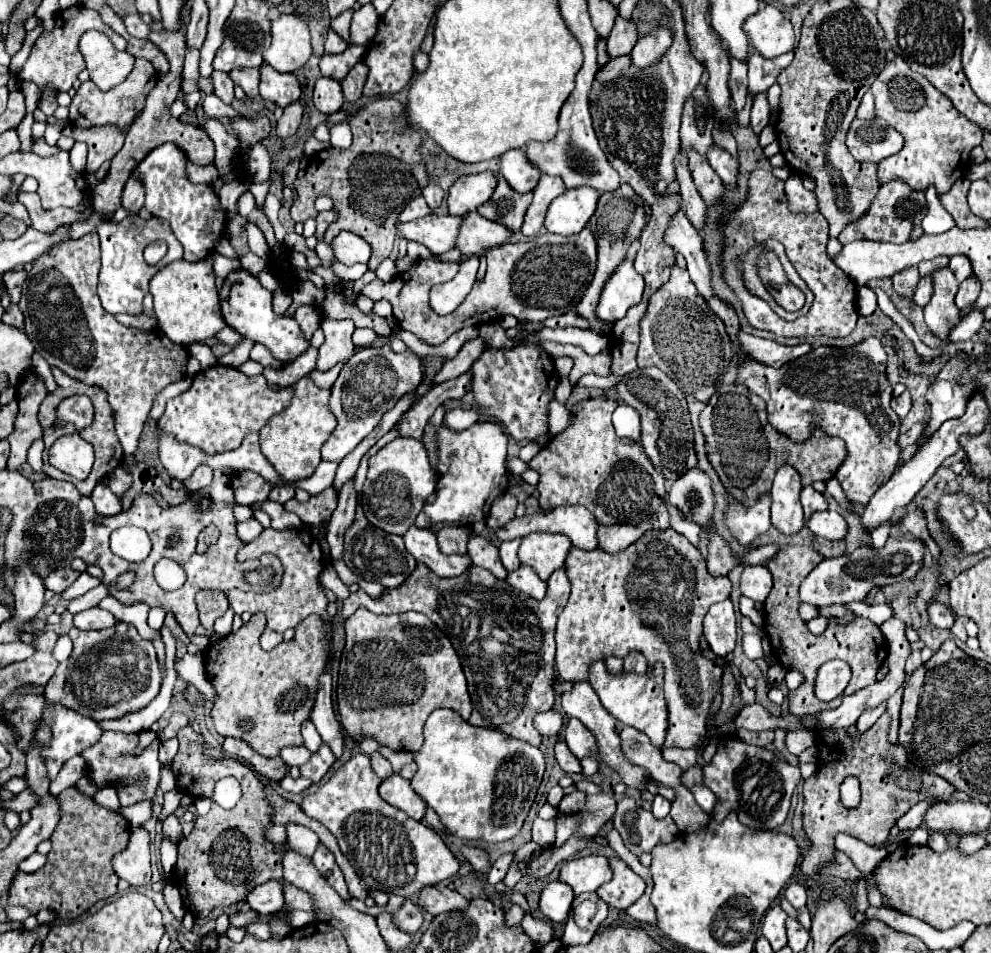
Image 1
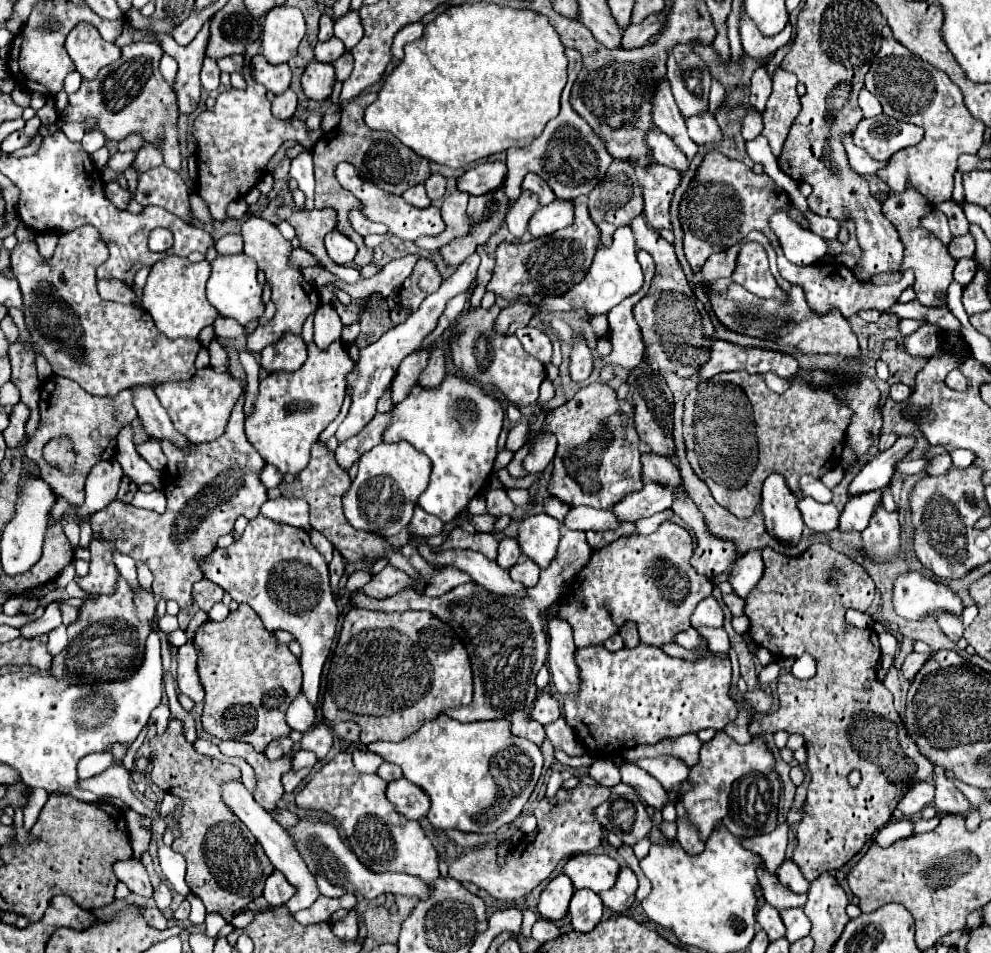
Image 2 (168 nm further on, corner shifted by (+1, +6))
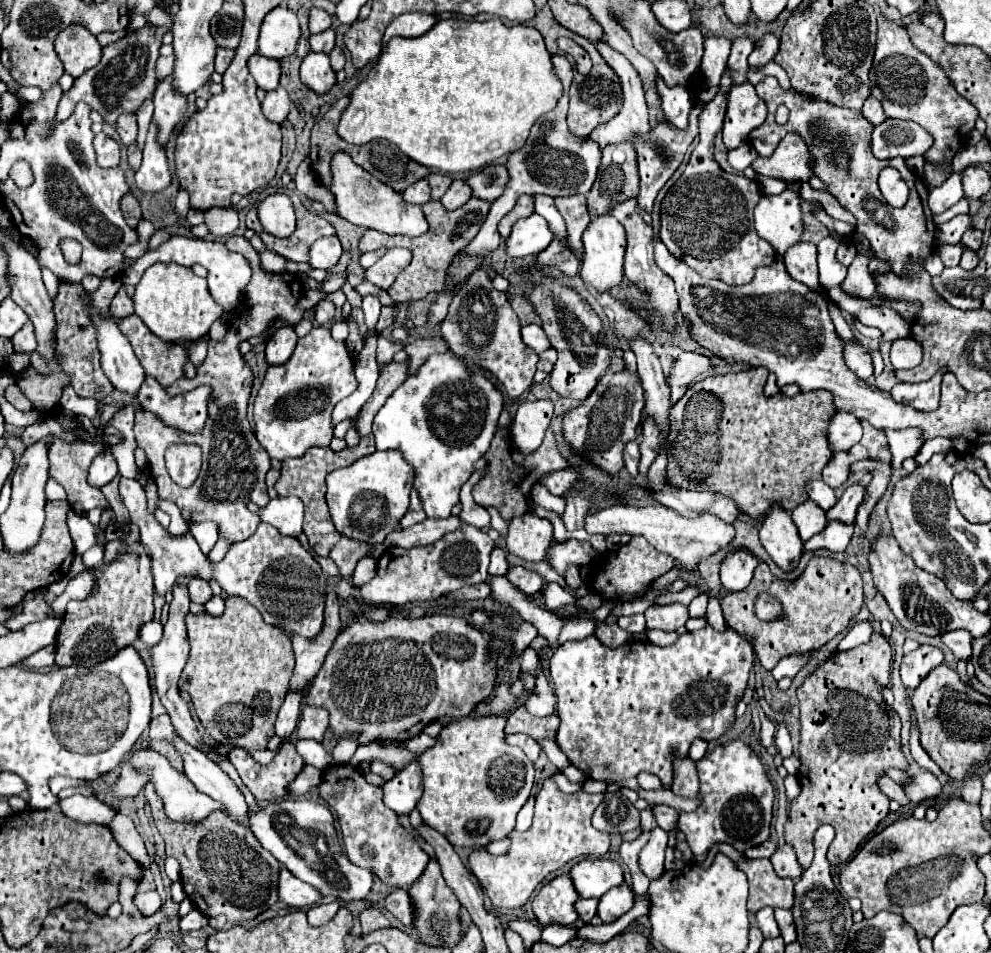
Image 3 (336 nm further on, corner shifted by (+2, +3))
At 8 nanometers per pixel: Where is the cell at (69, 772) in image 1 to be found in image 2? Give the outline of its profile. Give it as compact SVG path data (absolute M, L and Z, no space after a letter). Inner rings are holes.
M33 789L27 804L23 807L24 827L28 831L36 823L39 813L46 803L48 796L48 792L44 789Z

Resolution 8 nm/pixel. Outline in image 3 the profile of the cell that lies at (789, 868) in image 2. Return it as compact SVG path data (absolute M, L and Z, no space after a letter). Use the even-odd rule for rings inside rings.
M788 844L778 846L774 856L770 856L770 862L780 878L798 878L798 874L802 874L802 866L798 864L792 846Z

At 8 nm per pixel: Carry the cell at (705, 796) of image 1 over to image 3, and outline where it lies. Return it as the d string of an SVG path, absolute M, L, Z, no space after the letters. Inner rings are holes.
M654 828L648 844L638 854L638 866L648 876L656 880L664 872L664 854L668 848L668 834L662 828Z

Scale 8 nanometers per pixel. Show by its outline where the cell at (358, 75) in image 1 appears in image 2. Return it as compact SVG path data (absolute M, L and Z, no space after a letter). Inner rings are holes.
M345 51L337 61L335 61L335 75L337 75L337 81L345 81L349 75L351 75L351 69L353 69L353 57L349 51Z

